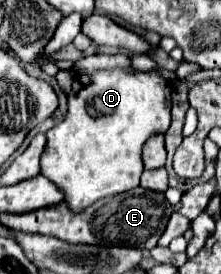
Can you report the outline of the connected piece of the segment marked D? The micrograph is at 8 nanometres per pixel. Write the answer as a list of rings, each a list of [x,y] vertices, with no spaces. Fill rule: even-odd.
[[[127,68],[97,70],[95,74],[74,77],[71,92],[67,94],[67,116],[61,124],[47,132],[45,154],[41,156],[41,174],[51,178],[65,192],[65,200],[75,212],[85,210],[105,196],[127,192],[139,186],[143,172],[143,144],[155,136],[165,134],[171,122],[171,88],[157,72],[133,72]]]

